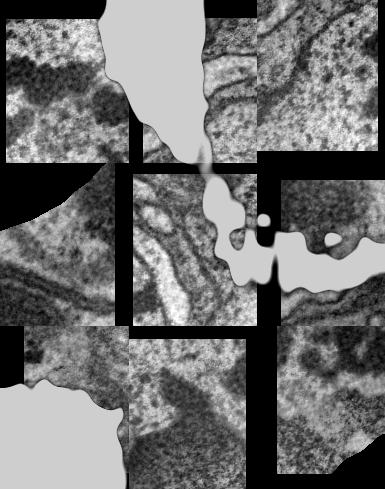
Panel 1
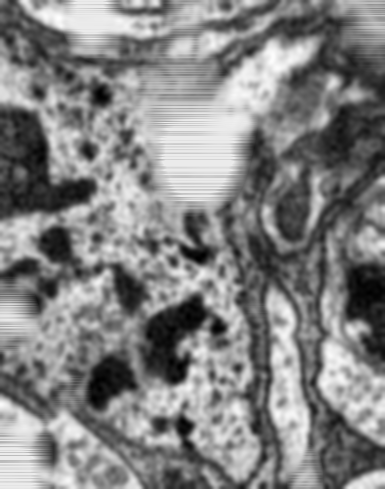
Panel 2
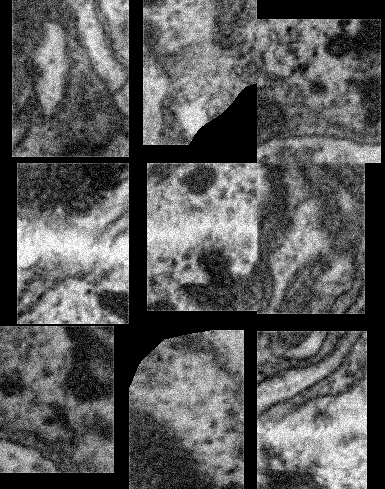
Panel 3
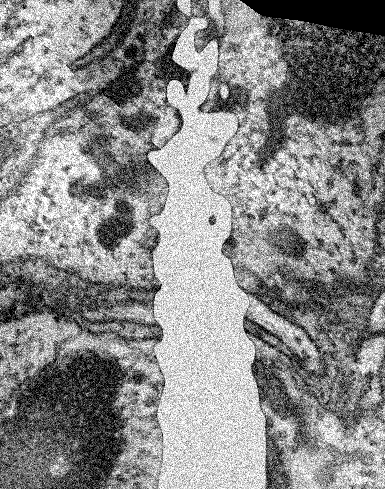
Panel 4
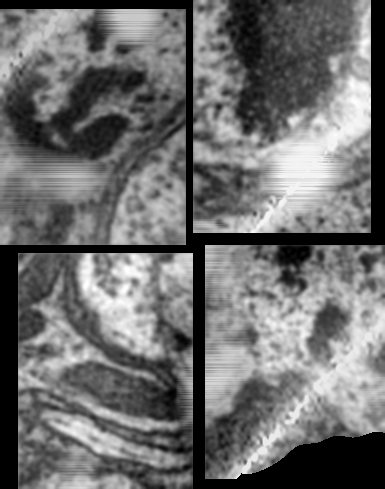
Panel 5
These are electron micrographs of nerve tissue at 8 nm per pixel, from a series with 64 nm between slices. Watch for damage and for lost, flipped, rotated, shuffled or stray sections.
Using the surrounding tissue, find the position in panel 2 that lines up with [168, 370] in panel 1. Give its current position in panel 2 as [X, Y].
[96, 192]

